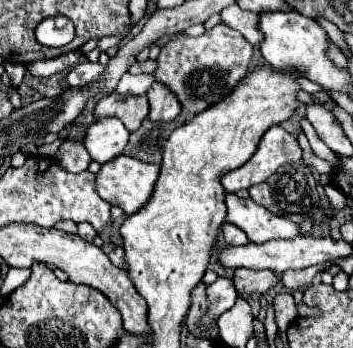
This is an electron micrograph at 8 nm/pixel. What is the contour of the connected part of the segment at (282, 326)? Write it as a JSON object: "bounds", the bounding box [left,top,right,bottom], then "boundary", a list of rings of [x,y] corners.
{"bounds":[273,292,297,332],"boundary":[[[281,292],[281,294],[275,296],[273,306],[275,306],[275,318],[277,318],[278,331],[283,332],[297,318],[297,302],[295,302],[293,294]]]}

